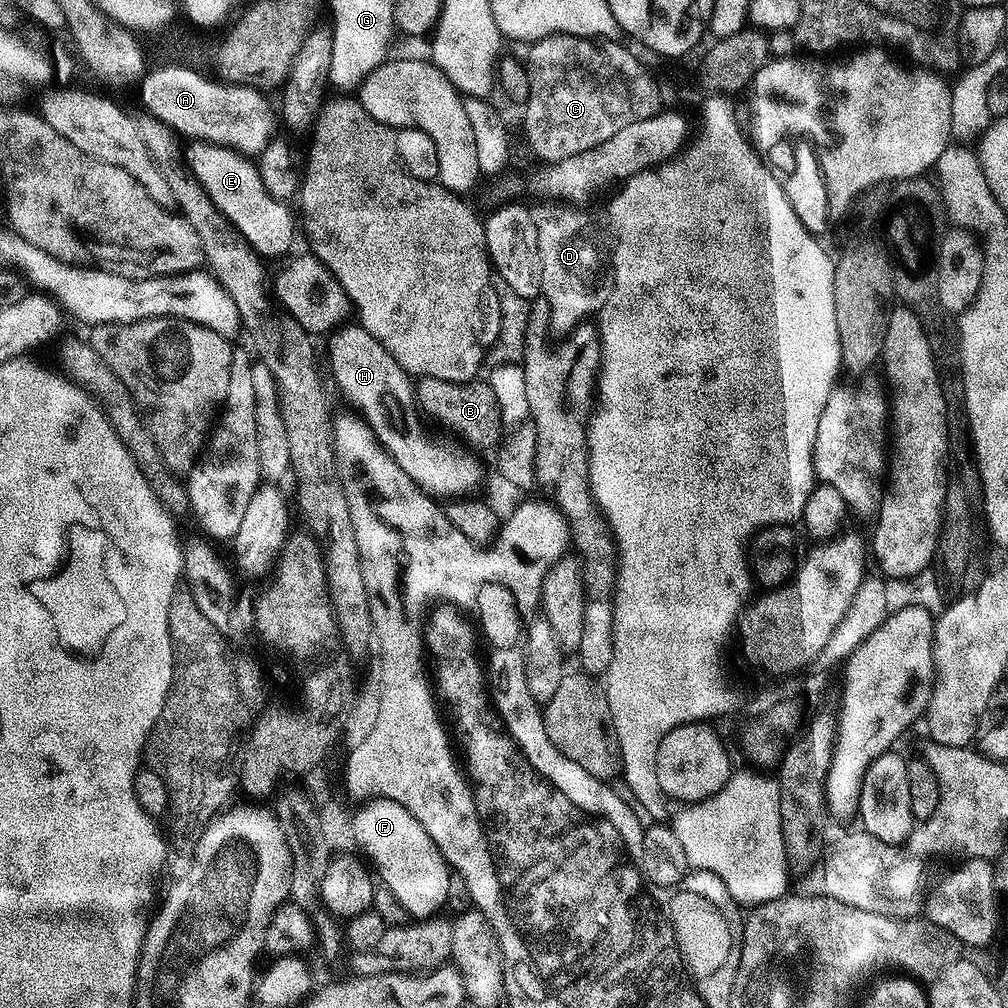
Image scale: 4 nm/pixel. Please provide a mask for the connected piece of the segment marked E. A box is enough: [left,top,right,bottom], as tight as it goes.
[182,142,298,258]

